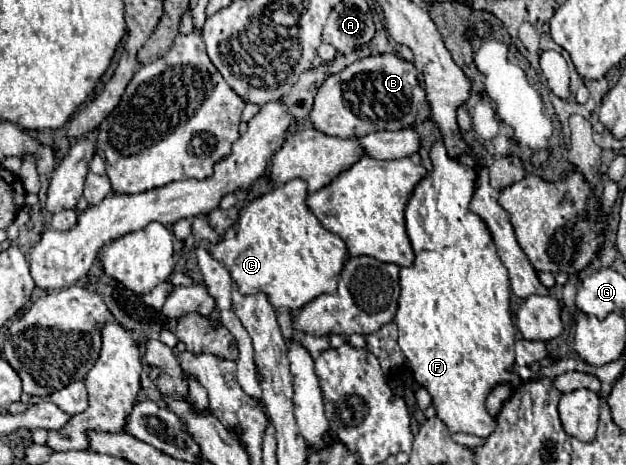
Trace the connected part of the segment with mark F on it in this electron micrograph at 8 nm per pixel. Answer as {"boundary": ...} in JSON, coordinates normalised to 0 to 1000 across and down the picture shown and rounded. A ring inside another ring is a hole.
{"boundary":[[[695,308],[692,320],[688,320],[688,346],[692,346],[692,368],[682,372],[679,385],[673,385],[673,394],[663,402],[653,437],[650,437],[650,449],[647,449],[647,471],[650,471],[650,505],[657,514],[657,527],[660,527],[660,540],[663,540],[663,566],[657,574],[644,574],[641,578],[641,634],[637,634],[637,660],[634,660],[634,677],[631,677],[631,695],[637,703],[637,746],[660,798],[660,811],[663,819],[679,832],[692,858],[692,875],[698,884],[698,897],[724,927],[736,927],[736,931],[752,931],[752,935],[762,935],[762,940],[781,940],[794,910],[791,910],[791,897],[784,897],[775,880],[775,858],[778,849],[784,845],[788,832],[794,828],[816,828],[816,832],[829,832],[832,828],[832,815],[826,811],[826,802],[819,798],[819,781],[823,781],[823,759],[819,759],[819,738],[823,738],[823,703],[819,703],[819,690],[816,690],[816,622],[813,622],[813,596],[810,596],[810,578],[807,570],[800,566],[794,540],[791,540],[791,527],[788,527],[788,514],[784,514],[784,501],[778,492],[778,484],[772,480],[772,471],[765,462],[756,462],[749,454],[749,437],[752,437],[752,424],[756,424],[756,411],[759,411],[759,338],[749,329],[749,333],[736,333],[730,342],[717,338],[708,308]]]}

